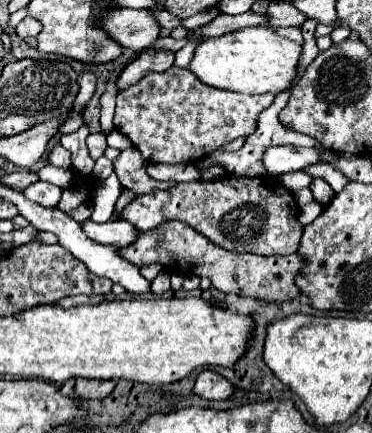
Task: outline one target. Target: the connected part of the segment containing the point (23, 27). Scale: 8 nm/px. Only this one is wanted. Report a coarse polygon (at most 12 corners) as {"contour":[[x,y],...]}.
{"contour":[[24,19],[16,25],[18,37],[36,37],[42,29],[36,19]]}

